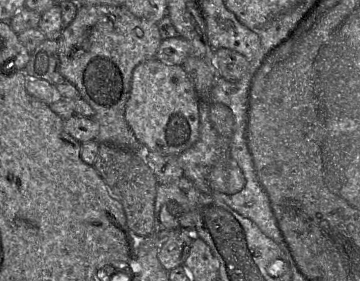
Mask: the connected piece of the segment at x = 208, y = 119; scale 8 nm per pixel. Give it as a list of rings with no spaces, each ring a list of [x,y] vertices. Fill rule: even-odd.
[[[247,71],[239,81],[229,81],[220,76],[216,77],[208,96],[200,100],[199,137],[191,147],[178,154],[178,164],[183,169],[184,176],[190,179],[201,192],[224,202],[240,215],[249,218],[266,236],[276,242],[279,247],[282,247],[286,254],[290,251],[278,227],[269,196],[258,180],[247,143],[249,91],[254,75]]]

